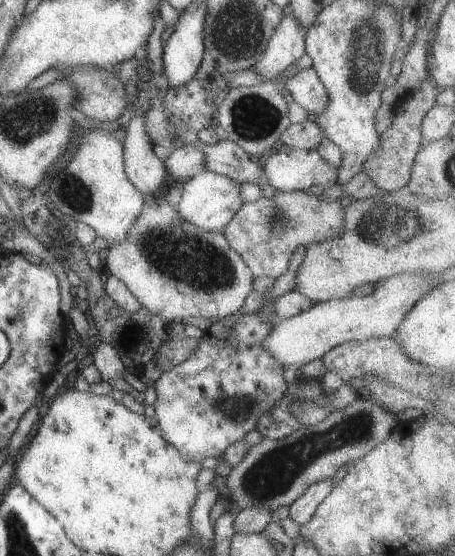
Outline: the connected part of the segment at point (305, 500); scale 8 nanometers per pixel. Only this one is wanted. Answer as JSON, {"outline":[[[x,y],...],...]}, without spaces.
{"outline":[[[332,477],[310,485],[290,506],[289,515],[300,526],[306,524],[315,513],[316,507],[333,489]]]}

